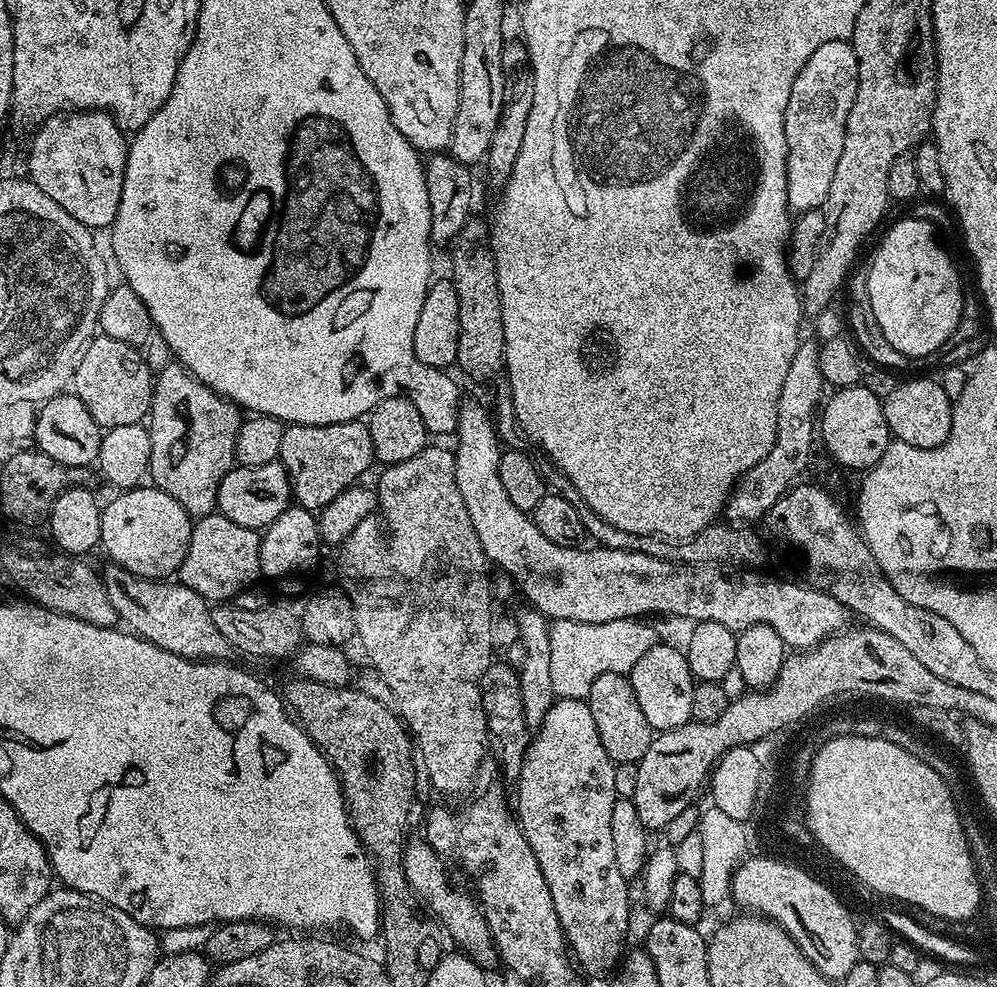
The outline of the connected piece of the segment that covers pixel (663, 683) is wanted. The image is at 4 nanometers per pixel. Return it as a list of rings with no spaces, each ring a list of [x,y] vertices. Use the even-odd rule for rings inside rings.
[[[657,642],[652,649],[636,662],[631,670],[630,679],[634,686],[634,698],[646,714],[646,722],[656,732],[674,730],[692,719],[692,685],[694,677],[688,665],[687,655],[668,644]]]

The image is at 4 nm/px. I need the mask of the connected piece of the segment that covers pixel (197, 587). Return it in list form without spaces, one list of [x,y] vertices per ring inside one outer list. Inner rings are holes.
[[[213,514],[211,516],[199,517],[192,525],[192,533],[190,534],[190,542],[186,546],[186,558],[182,558],[182,566],[178,573],[179,583],[190,586],[190,590],[194,590],[201,596],[203,600],[209,602],[228,602],[231,601],[237,594],[244,591],[245,588],[251,588],[257,582],[256,579],[261,579],[262,573],[260,570],[260,538],[261,533],[254,528],[247,528],[246,526],[238,526],[238,522],[230,522],[230,518]]]

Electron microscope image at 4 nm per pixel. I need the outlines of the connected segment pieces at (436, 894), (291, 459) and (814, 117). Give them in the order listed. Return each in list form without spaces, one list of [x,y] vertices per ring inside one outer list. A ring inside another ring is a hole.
[[[423,839],[414,840],[404,849],[404,873],[413,896],[426,908],[428,904],[429,910],[436,915],[435,923],[448,931],[448,936],[457,944],[457,949],[463,950],[474,963],[480,964],[481,968],[492,970],[492,967],[498,964],[498,953],[479,903],[471,895],[468,897],[466,893],[459,892],[448,881],[448,872],[444,869],[445,861],[439,852]]]
[[[363,419],[337,424],[289,424],[282,434],[279,463],[292,481],[292,500],[307,512],[316,514],[338,494],[353,487],[356,480],[374,464],[374,442]]]
[[[846,40],[822,42],[822,46],[810,54],[810,62],[798,70],[784,115],[788,207],[793,213],[814,212],[827,205],[830,182],[834,182],[838,158],[842,158],[846,118],[850,118],[850,106],[854,106],[859,81],[858,58]]]

